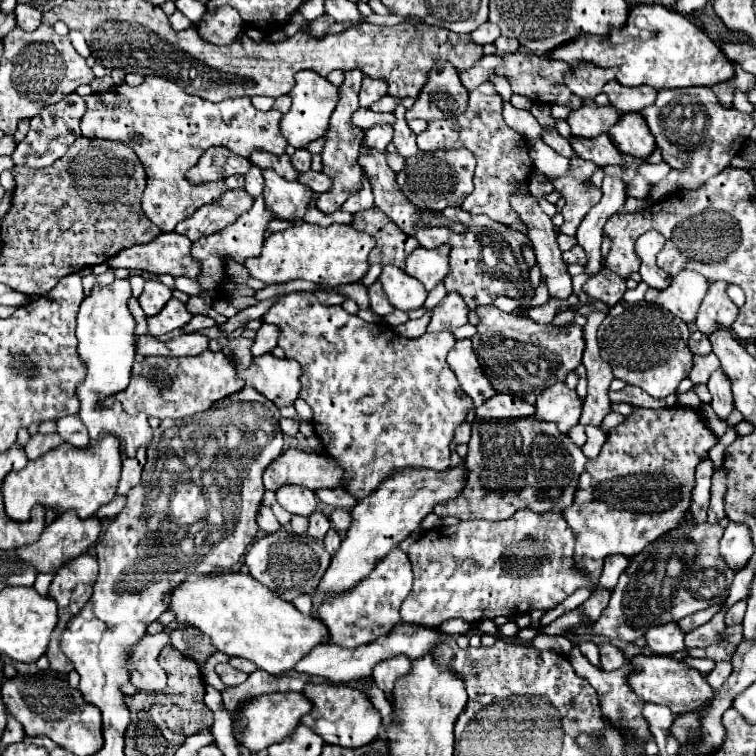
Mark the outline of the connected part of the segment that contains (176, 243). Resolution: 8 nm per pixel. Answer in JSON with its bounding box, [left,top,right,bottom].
[108,233,202,279]

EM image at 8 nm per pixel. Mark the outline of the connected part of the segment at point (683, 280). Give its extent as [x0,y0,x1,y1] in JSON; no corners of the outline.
[656,271,708,323]

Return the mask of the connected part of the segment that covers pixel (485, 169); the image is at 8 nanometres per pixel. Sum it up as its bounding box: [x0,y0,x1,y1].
[416,81,534,225]

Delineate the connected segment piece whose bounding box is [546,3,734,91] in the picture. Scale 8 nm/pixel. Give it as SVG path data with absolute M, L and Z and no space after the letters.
M652 3L652 5L636 5L628 13L628 21L622 29L610 29L606 37L594 37L588 33L582 33L582 37L576 37L574 41L568 41L566 45L560 45L558 49L552 49L546 53L552 61L564 61L572 69L590 63L596 67L616 67L616 81L628 87L638 87L638 85L652 85L656 91L662 89L674 89L674 87L690 87L690 85L708 85L712 87L714 83L728 81L734 75L732 61L720 51L720 47L694 23L690 23L686 17L682 17L674 9L666 9L664 5Z

